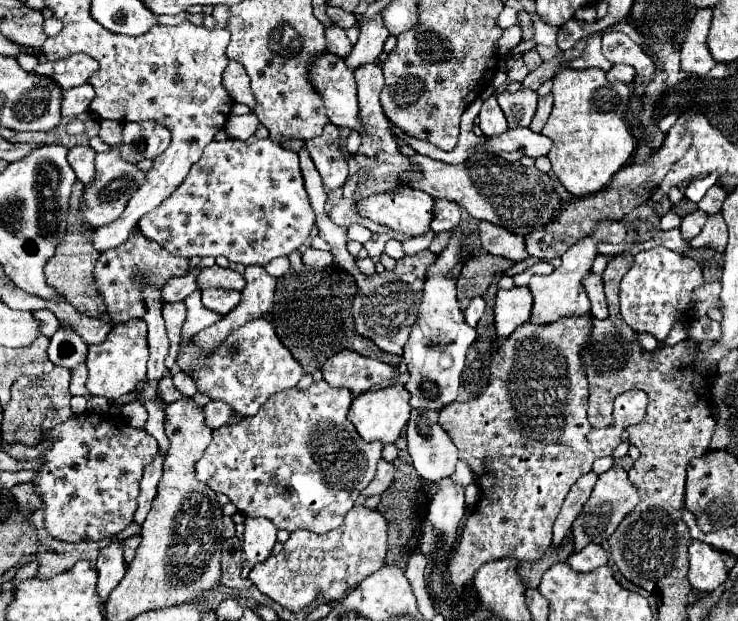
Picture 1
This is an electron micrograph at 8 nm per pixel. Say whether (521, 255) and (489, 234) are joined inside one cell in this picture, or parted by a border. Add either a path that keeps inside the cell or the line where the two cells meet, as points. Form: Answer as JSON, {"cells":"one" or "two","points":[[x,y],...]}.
{"cells":"one","points":[[498,231]]}

